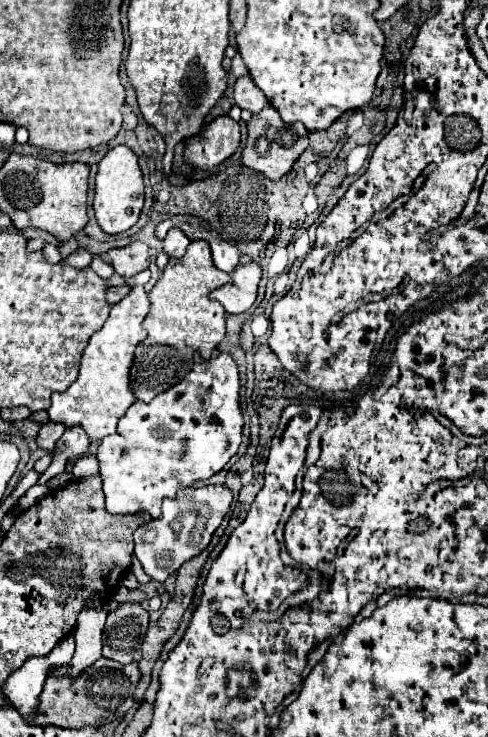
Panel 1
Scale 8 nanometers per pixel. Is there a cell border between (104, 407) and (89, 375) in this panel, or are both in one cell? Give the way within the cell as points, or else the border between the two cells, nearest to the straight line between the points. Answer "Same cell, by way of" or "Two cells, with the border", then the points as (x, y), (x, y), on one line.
Same cell, by way of (102, 390)

